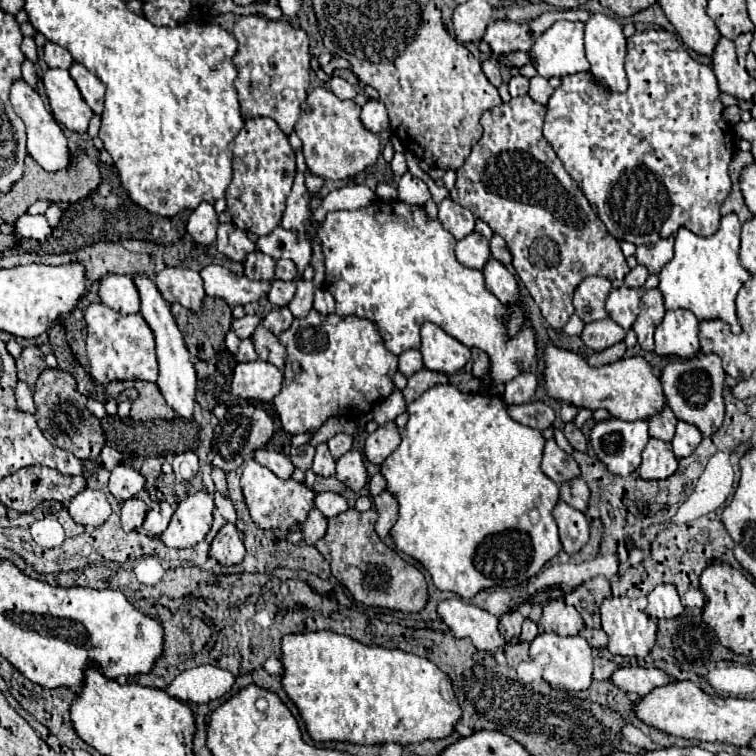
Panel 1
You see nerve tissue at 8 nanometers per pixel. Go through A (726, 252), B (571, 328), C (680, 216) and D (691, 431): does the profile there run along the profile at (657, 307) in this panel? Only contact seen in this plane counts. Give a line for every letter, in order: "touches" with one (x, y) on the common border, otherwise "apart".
A: touches (663, 298)
B: apart
C: apart
D: apart

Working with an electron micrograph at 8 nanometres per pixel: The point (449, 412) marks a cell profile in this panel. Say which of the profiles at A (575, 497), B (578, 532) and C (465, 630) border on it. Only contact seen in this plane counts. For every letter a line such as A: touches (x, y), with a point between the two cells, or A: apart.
A: touches (558, 492)
B: touches (556, 524)
C: touches (461, 598)

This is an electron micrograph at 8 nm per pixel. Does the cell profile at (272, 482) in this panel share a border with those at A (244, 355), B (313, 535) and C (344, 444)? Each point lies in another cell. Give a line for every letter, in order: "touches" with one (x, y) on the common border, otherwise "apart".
A: apart
B: touches (307, 514)
C: apart

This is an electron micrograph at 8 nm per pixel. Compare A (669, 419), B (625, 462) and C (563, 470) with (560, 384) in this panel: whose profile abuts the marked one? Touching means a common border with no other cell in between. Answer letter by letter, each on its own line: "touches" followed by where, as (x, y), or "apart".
A: touches (655, 413)
B: touches (629, 420)
C: apart

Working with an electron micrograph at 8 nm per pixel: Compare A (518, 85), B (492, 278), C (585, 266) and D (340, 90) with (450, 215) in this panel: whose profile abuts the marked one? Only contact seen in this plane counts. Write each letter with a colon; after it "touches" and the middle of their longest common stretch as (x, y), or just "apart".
A: apart
B: apart
C: touches (462, 206)
D: apart

